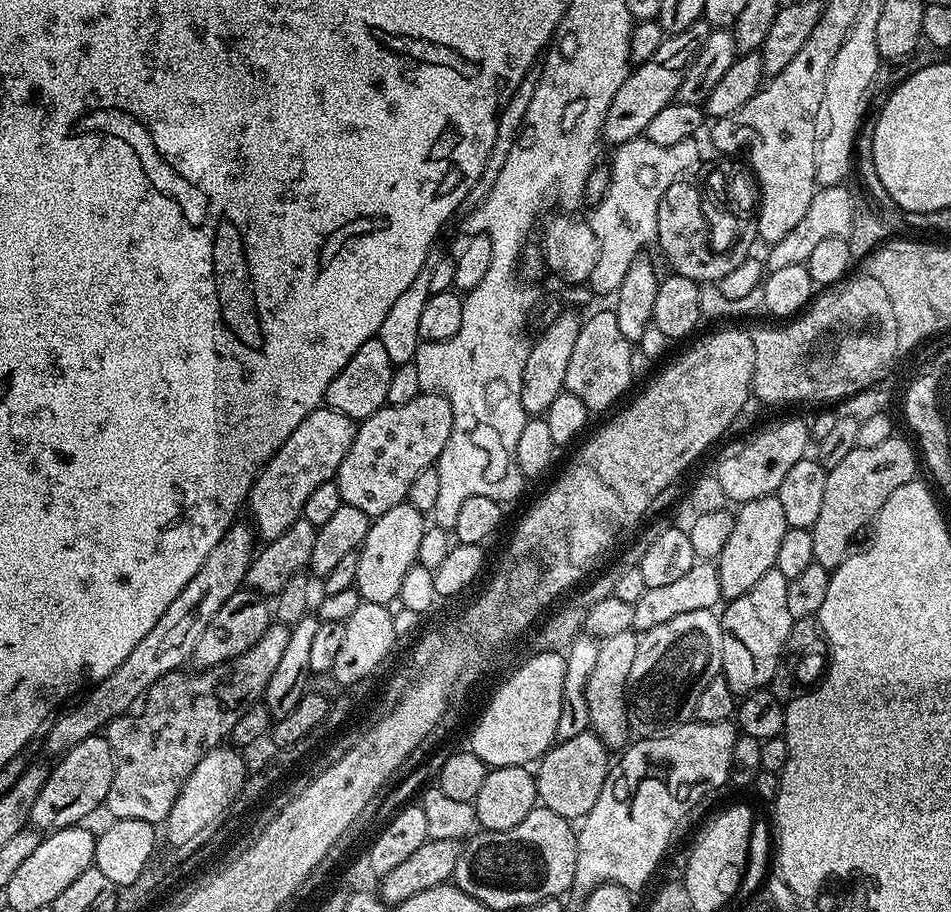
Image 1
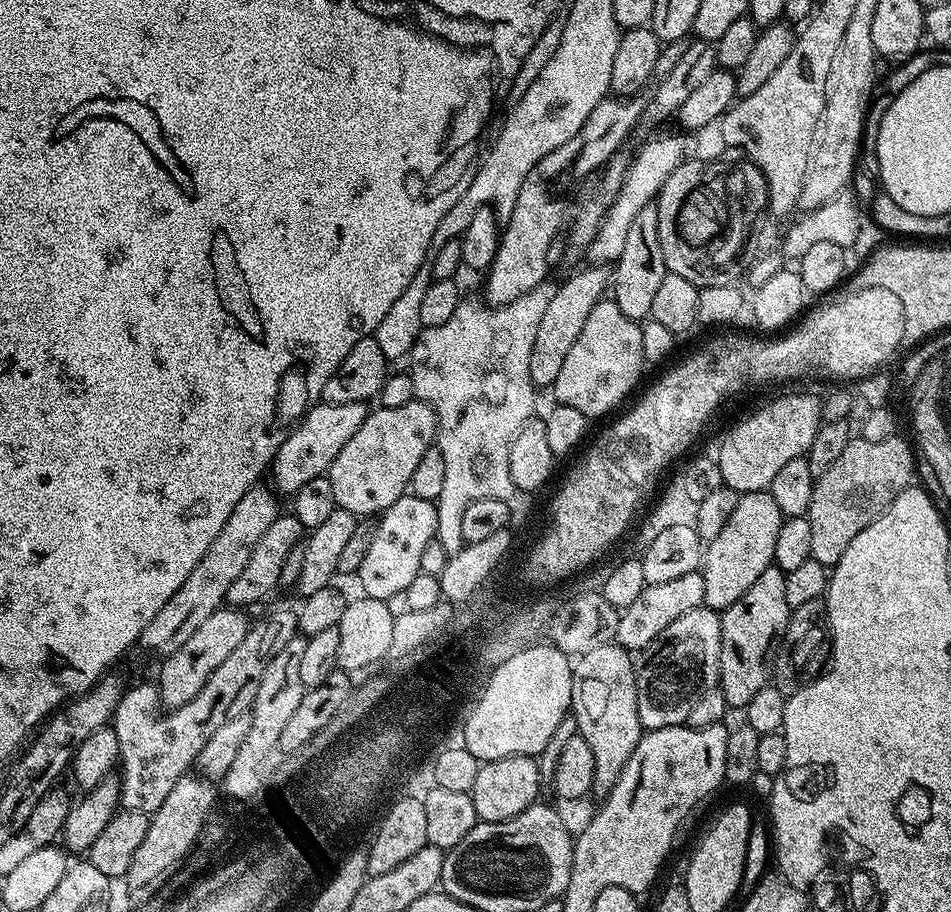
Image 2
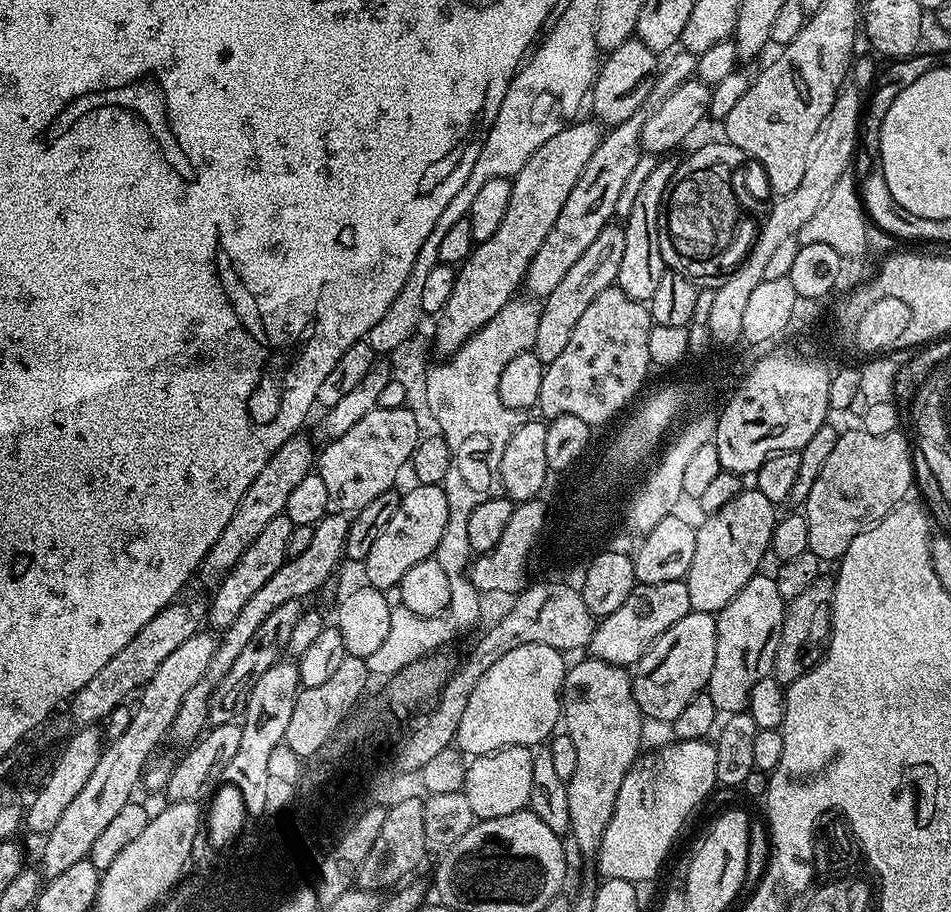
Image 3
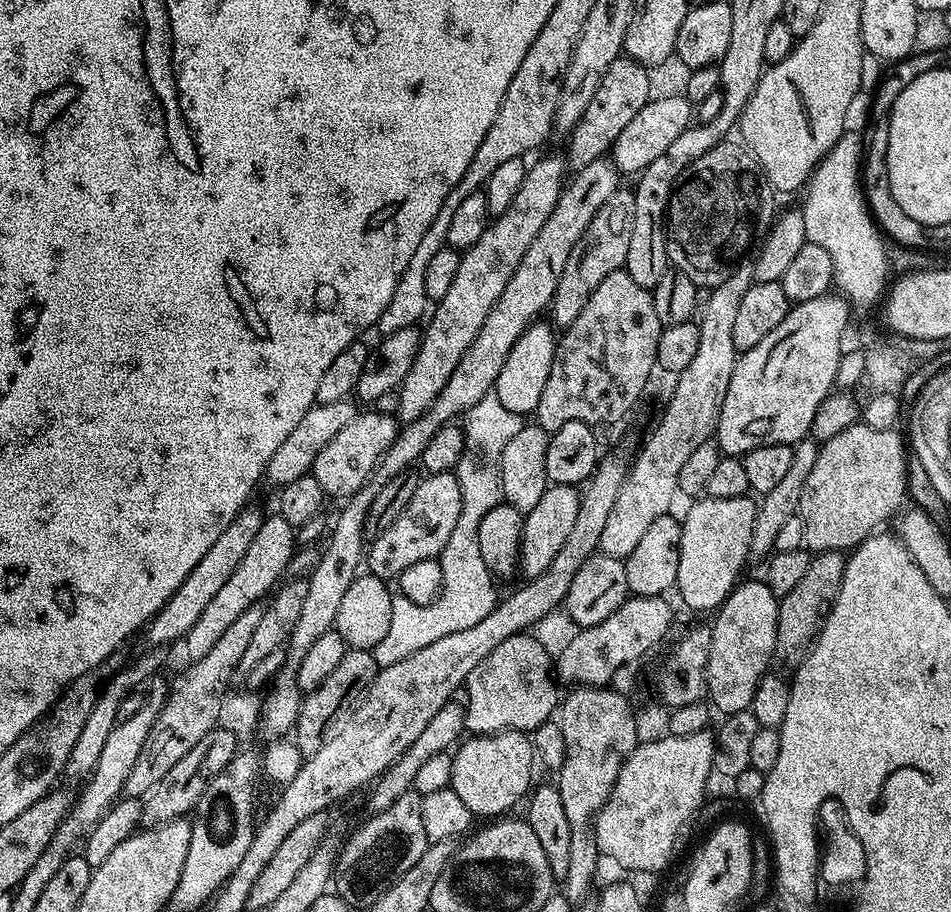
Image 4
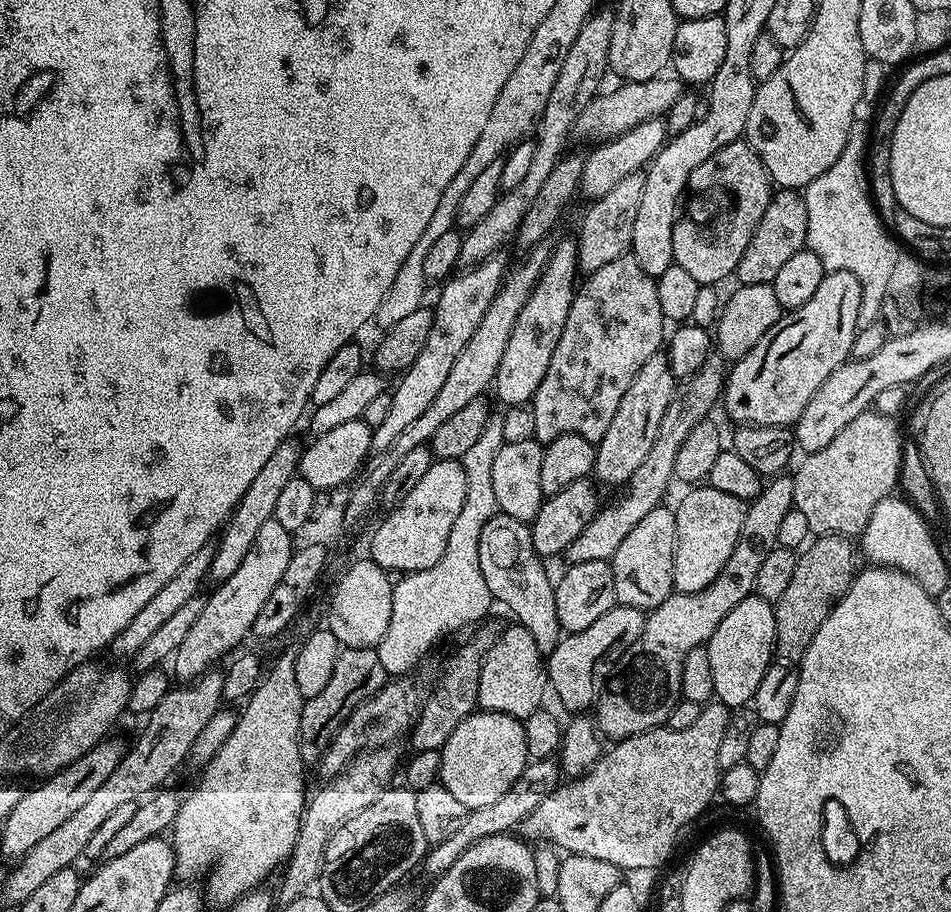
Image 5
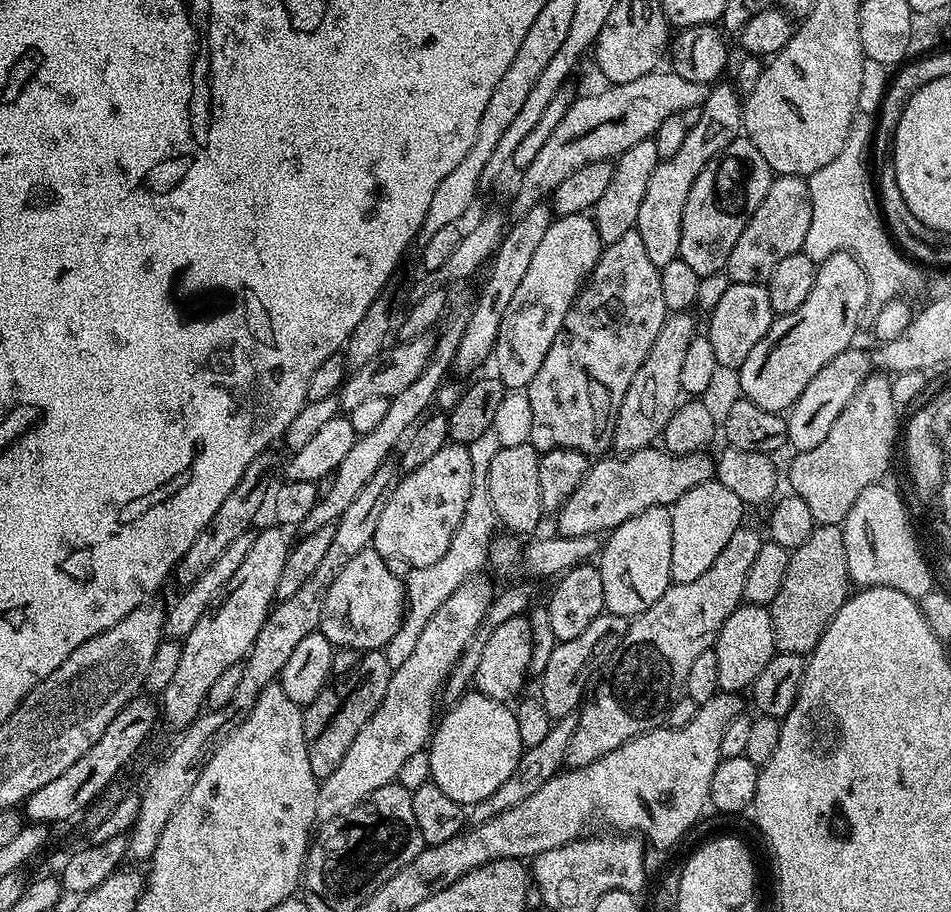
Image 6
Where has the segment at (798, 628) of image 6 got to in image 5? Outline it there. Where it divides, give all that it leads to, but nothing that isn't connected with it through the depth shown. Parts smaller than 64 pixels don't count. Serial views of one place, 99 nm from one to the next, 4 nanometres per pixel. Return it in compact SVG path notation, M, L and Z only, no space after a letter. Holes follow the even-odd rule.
M816 536L797 555L794 574L786 585L782 598L774 601L776 610L774 652L781 661L799 661L810 646L810 642L814 642L814 634L818 634L822 622L826 622L826 618L830 618L836 603L848 593L848 588L854 579L852 548L854 552L854 544L851 539L842 536Z

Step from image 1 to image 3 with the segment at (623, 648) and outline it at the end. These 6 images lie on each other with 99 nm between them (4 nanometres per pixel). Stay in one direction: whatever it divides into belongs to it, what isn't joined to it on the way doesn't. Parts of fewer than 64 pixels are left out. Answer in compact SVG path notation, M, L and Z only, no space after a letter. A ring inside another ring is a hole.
M587 658L588 660L580 660L576 665L569 667L564 674L564 690L562 693L562 728L567 736L574 742L574 754L576 755L576 765L574 766L574 774L567 780L568 797L570 798L570 837L576 843L576 848L580 852L585 852L588 858L595 857L597 850L602 842L602 834L606 834L606 826L610 822L610 818L616 809L618 802L618 790L622 790L622 778L626 778L626 774L631 770L632 765L636 763L641 755L640 739L644 736L645 717L640 714L638 702L634 702L634 690L632 689L632 677L627 667L619 664L611 664L605 660L597 660L595 658Z

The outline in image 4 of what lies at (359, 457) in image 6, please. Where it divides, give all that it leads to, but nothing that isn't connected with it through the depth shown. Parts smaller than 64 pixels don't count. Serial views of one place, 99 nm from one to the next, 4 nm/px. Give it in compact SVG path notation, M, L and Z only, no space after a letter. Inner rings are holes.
M544 156L533 164L529 163L522 178L522 190L518 190L514 202L510 202L504 213L489 223L482 238L478 238L474 246L463 249L458 274L454 274L454 283L450 285L450 290L446 290L446 298L435 301L426 320L428 329L425 327L420 337L414 366L410 366L410 374L406 374L399 386L400 397L395 415L401 425L422 418L422 414L430 410L434 398L438 398L442 386L450 382L454 366L458 366L470 342L478 338L478 330L482 330L486 314L494 310L498 294L506 290L506 282L510 282L510 274L518 270L518 262L522 262L530 242L534 242L534 234L538 234L546 218L550 218L550 210L554 210L566 183L564 172L566 164L561 157L559 160L556 156Z

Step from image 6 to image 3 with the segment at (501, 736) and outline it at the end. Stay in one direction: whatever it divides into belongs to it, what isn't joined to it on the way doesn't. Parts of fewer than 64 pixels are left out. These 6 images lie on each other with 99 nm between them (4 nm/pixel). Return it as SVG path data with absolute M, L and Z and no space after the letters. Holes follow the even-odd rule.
M510 746L475 757L469 763L462 791L466 794L466 802L470 802L470 810L474 810L477 821L502 818L506 814L522 812L528 808L530 778L534 778L532 753L531 747Z

